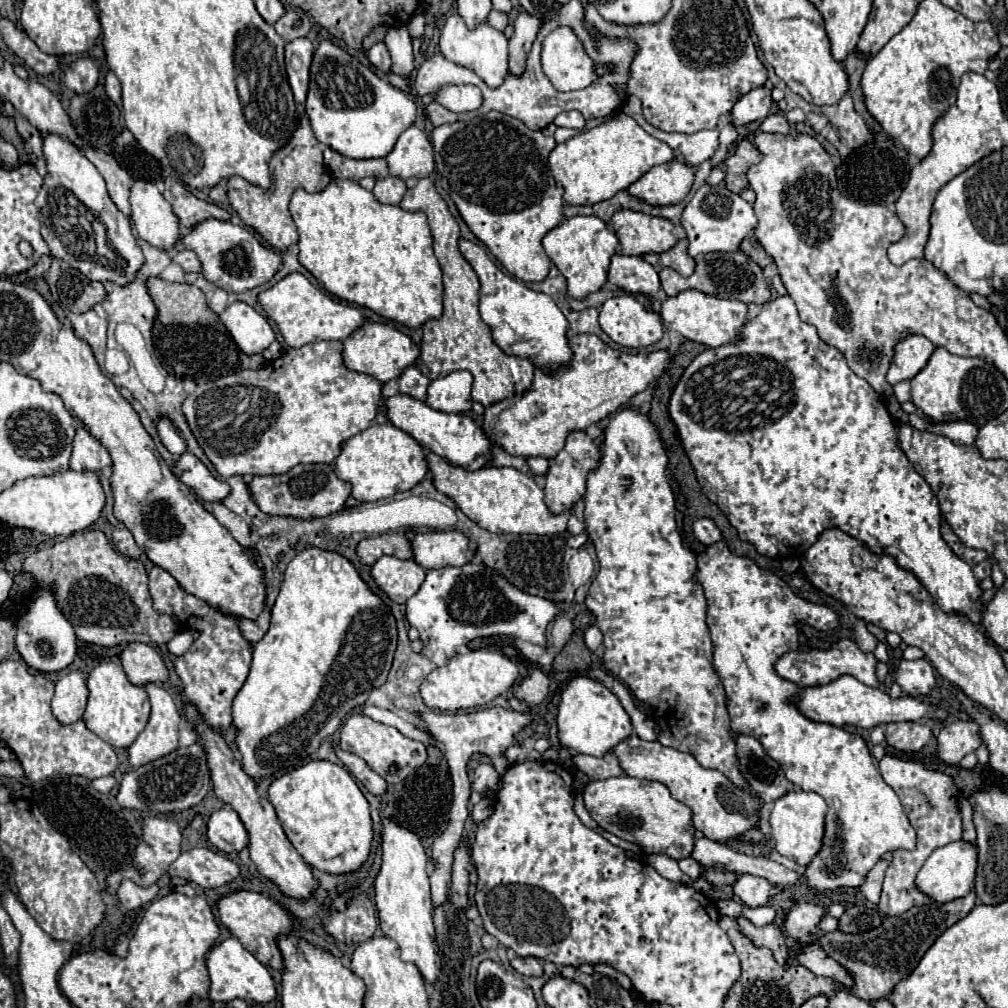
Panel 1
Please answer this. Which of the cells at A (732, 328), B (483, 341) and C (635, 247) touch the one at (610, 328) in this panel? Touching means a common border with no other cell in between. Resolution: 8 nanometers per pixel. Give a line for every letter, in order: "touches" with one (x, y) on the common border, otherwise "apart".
A: touches (657, 312)
B: apart
C: apart

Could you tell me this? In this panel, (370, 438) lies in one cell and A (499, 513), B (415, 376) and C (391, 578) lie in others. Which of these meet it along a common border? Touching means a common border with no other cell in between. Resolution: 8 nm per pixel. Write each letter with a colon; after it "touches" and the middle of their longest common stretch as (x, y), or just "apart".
A: touches (427, 463)
B: apart
C: apart

